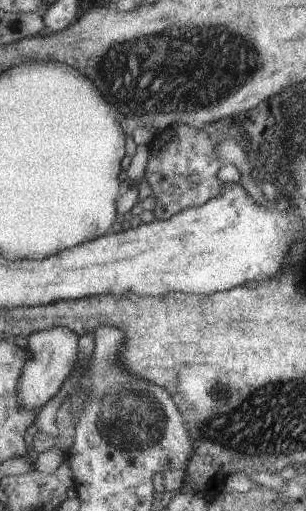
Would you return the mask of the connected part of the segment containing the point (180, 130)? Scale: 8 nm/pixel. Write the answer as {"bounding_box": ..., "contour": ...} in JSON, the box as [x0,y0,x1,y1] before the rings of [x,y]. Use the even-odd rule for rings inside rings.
{"bounding_box":[145,120,249,219],"contour":[[[219,120],[212,127],[198,129],[186,124],[172,125],[164,131],[158,131],[154,127],[147,129],[151,134],[149,142],[150,157],[148,157],[145,179],[151,185],[152,194],[156,204],[153,209],[156,219],[170,219],[176,213],[186,208],[195,208],[204,205],[214,197],[223,194],[224,183],[218,178],[221,169],[227,165],[227,161],[217,157],[214,147],[227,140],[235,140],[246,155],[248,154],[249,139],[240,135],[240,127],[232,125],[232,120]]]}

